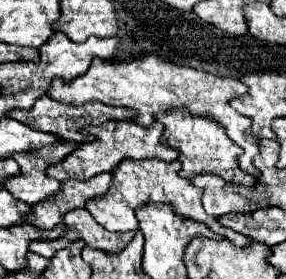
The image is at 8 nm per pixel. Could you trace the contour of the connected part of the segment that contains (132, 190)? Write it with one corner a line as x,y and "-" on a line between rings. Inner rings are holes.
122,160
122,164
118,168
114,168
112,172
112,186
110,190
100,196
100,198
92,198
86,202
86,210
94,216
94,220
102,226
106,226
110,232
126,232
126,230
136,230
138,228
138,220
136,220
136,208
144,206
144,204
172,204
174,210
180,214
180,216
186,216
186,218
192,218
196,222
204,222
206,226
210,226
216,234
228,238
232,244
236,246
246,246
248,244
248,238
230,230
230,228
224,228
214,216
208,216
202,208
202,192
200,188
192,186
186,178
178,176
180,172
180,162
174,160
174,162
164,162
164,160
140,160
140,162
134,162
134,160

